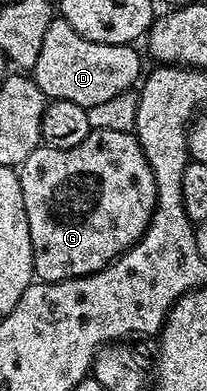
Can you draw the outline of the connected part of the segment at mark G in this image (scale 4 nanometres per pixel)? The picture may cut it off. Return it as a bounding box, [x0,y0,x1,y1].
[18,129,156,283]

